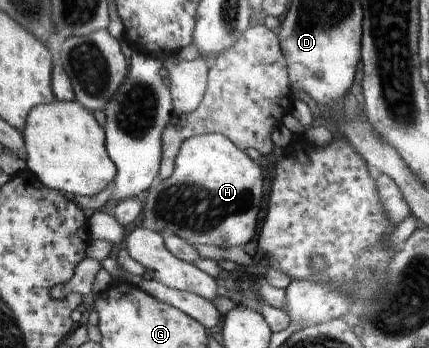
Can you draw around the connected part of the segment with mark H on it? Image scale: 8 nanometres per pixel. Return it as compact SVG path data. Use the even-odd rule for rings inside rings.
M222 134L190 136L176 154L172 176L160 184L153 183L144 193L139 223L163 236L179 236L192 245L241 247L256 236L262 198L264 176L248 154Z

